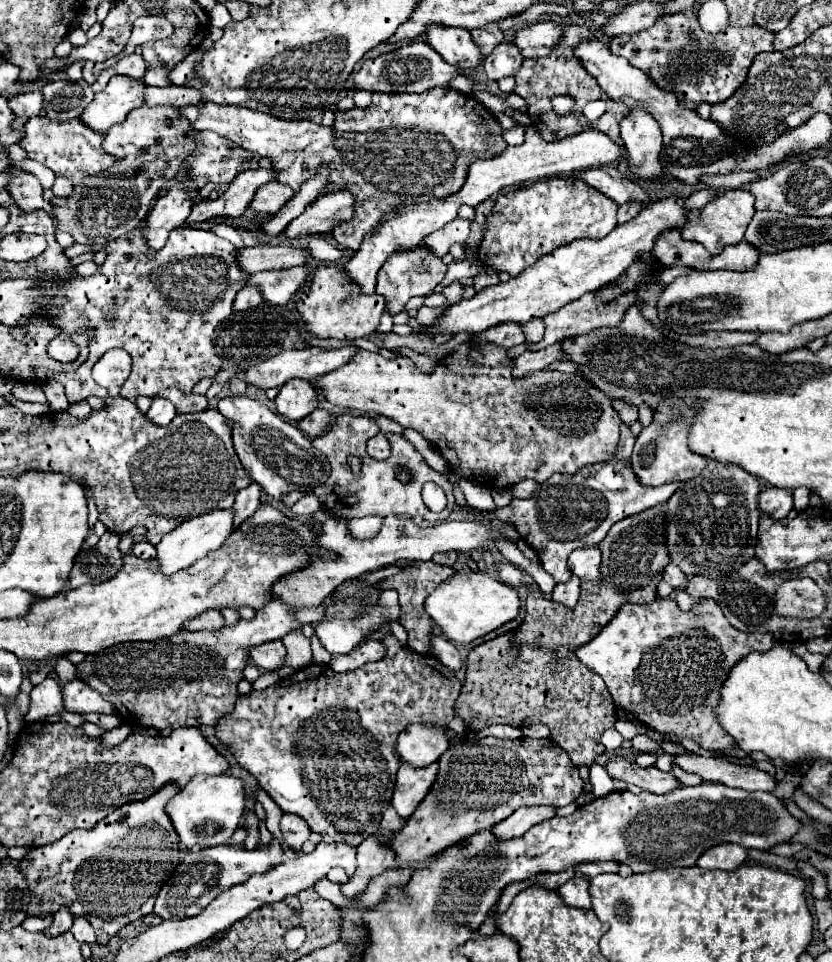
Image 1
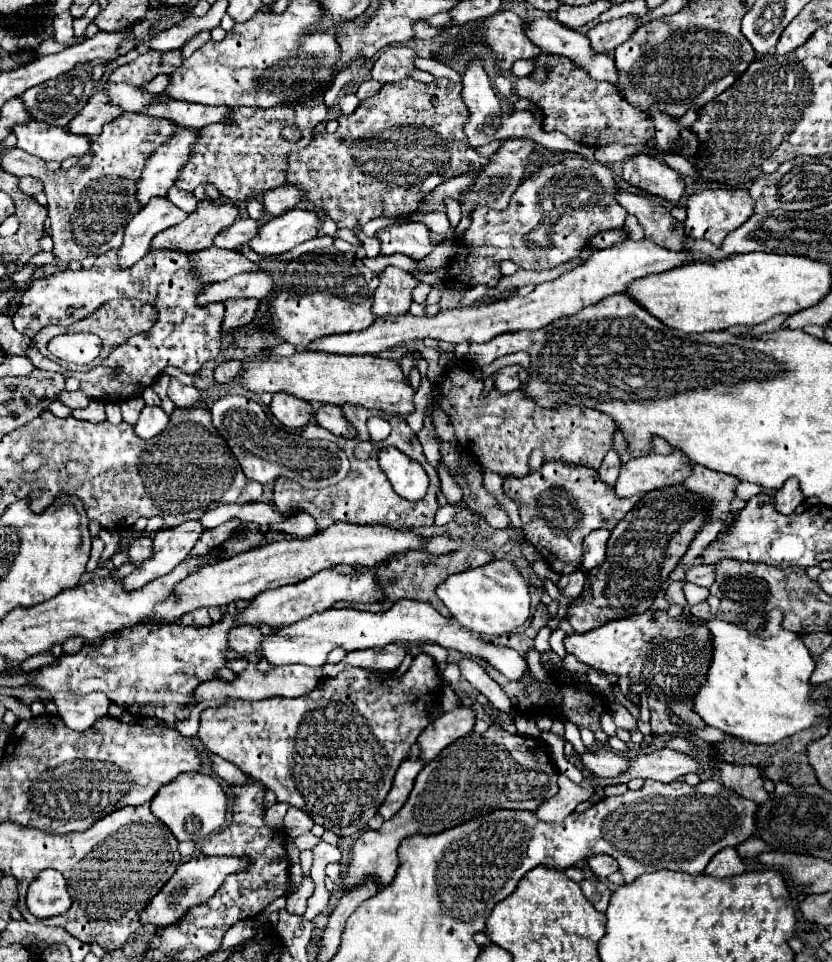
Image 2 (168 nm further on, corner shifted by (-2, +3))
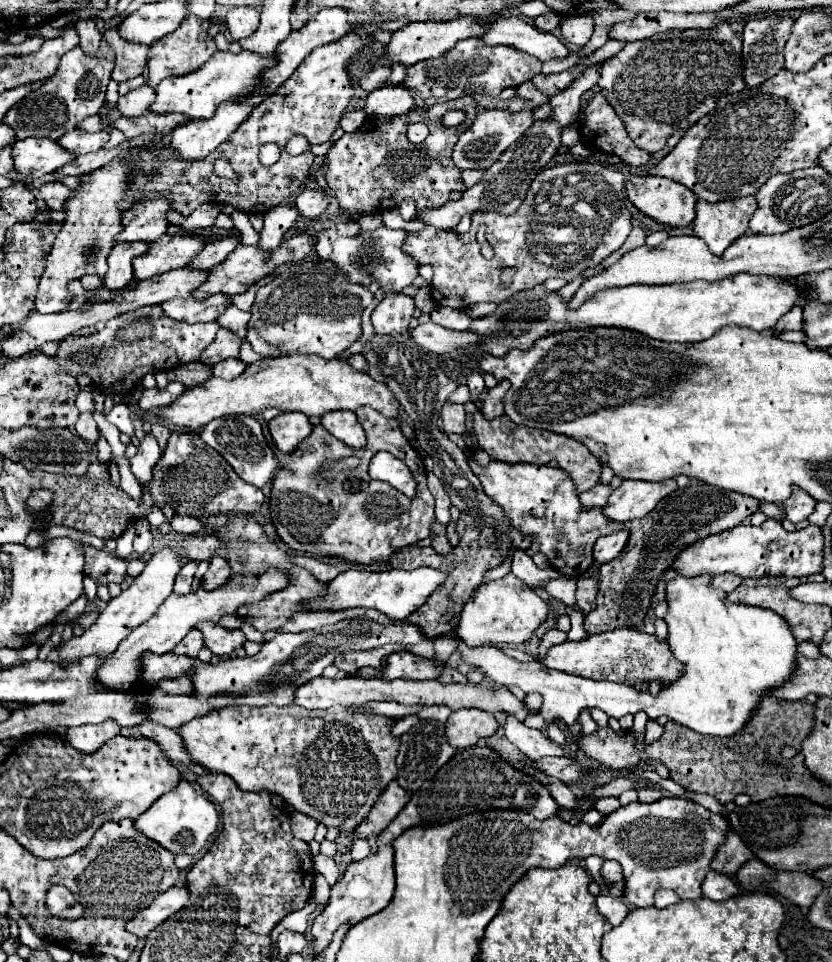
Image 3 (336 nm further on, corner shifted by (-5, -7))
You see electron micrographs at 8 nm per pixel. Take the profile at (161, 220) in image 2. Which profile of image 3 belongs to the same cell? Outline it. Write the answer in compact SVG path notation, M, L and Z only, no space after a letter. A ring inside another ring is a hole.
M124 242L116 244L108 256L108 272L104 276L104 286L110 290L124 288L126 282L132 282L132 260L140 254L144 254L152 242L142 244L142 242Z

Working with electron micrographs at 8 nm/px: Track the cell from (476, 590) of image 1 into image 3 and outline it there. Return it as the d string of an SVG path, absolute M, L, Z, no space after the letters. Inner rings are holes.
M508 572L500 580L492 580L476 588L476 592L464 602L456 634L460 634L468 646L504 648L506 644L522 644L530 640L532 632L546 620L546 614L548 604L518 576Z

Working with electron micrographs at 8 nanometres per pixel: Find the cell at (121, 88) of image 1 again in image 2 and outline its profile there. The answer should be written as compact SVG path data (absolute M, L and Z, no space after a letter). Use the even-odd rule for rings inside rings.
M97 92L93 98L89 98L89 102L85 104L85 108L81 110L81 114L77 114L67 130L71 134L79 134L79 136L97 136L103 130L103 124L115 120L123 110L117 110L115 106L109 106L109 102L105 102L105 92Z

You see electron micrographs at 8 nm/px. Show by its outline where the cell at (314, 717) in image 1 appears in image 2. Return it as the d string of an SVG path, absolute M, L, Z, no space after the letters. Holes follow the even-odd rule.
M419 654L413 658L411 668L405 672L405 676L397 678L397 676L387 676L387 678L379 678L377 672L369 672L369 670L361 670L361 668L349 668L343 670L337 678L329 678L325 682L325 686L321 686L321 690L313 690L301 698L265 698L265 700L257 700L257 702L225 702L217 708L205 708L201 712L201 722L199 722L199 740L205 744L205 748L217 756L221 756L223 760L229 760L231 764L235 764L237 768L241 768L247 776L251 776L253 780L263 782L263 786L267 790L273 790L277 796L277 802L287 802L295 808L305 810L315 824L321 824L325 830L335 832L337 836L351 836L361 832L369 818L373 818L377 814L377 806L381 806L381 802L385 800L389 786L393 784L393 776L399 768L399 764L407 758L409 754L409 746L413 746L413 740L417 740L417 736L421 734L421 730L429 724L429 714L433 710L433 698L435 698L435 706L439 706L439 688L441 688L441 678L437 672L437 666L433 668L433 658L429 654Z

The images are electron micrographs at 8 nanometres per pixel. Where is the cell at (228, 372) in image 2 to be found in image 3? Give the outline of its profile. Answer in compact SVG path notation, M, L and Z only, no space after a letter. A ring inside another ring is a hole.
M222 360L218 364L214 364L214 376L218 378L224 378L224 380L234 380L238 378L242 372L246 370L246 364L242 360Z

